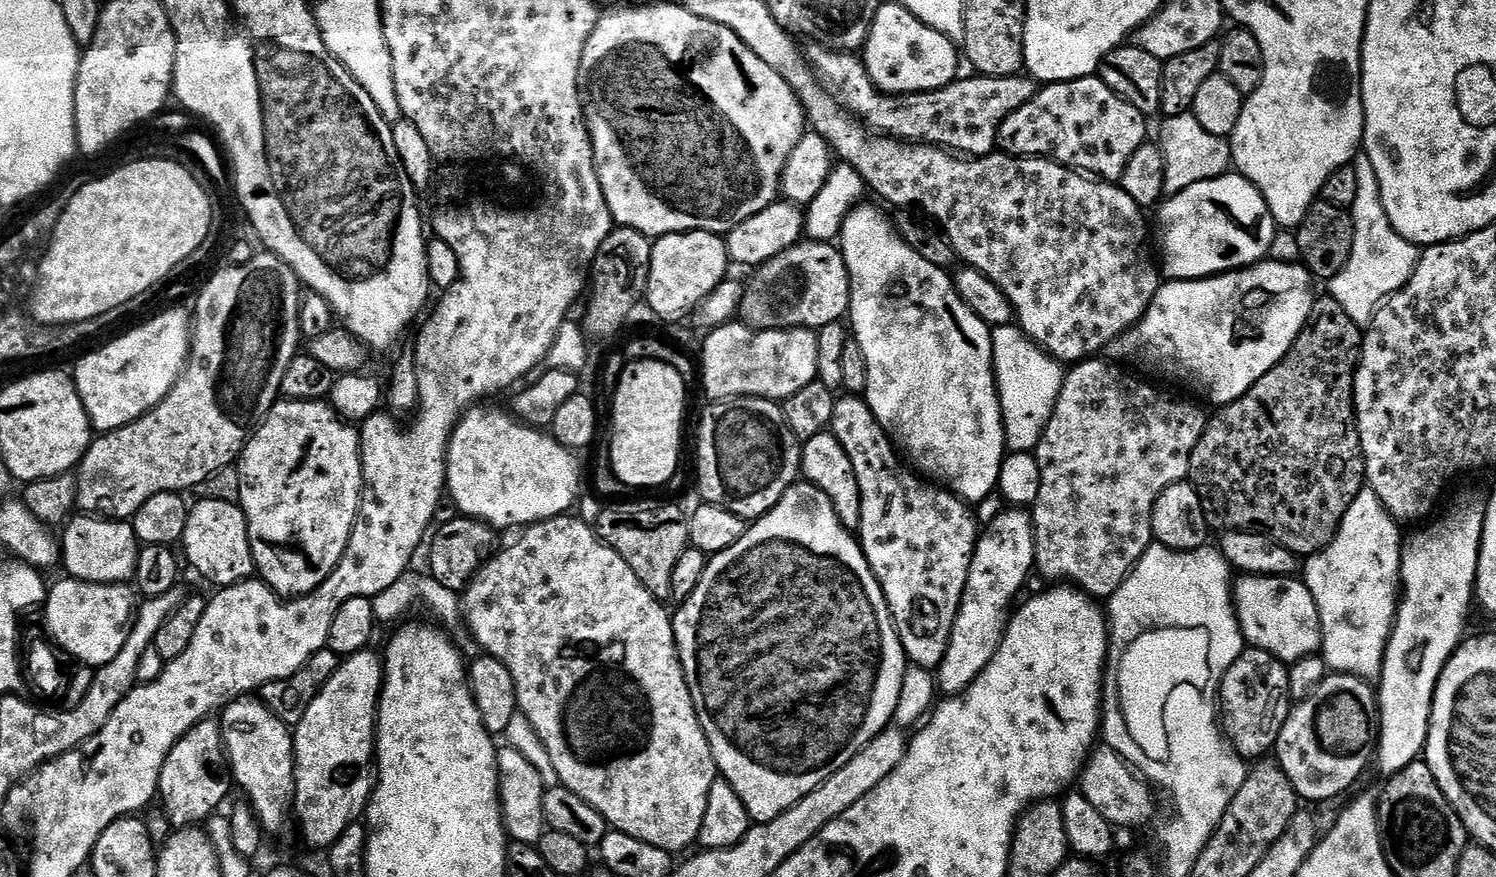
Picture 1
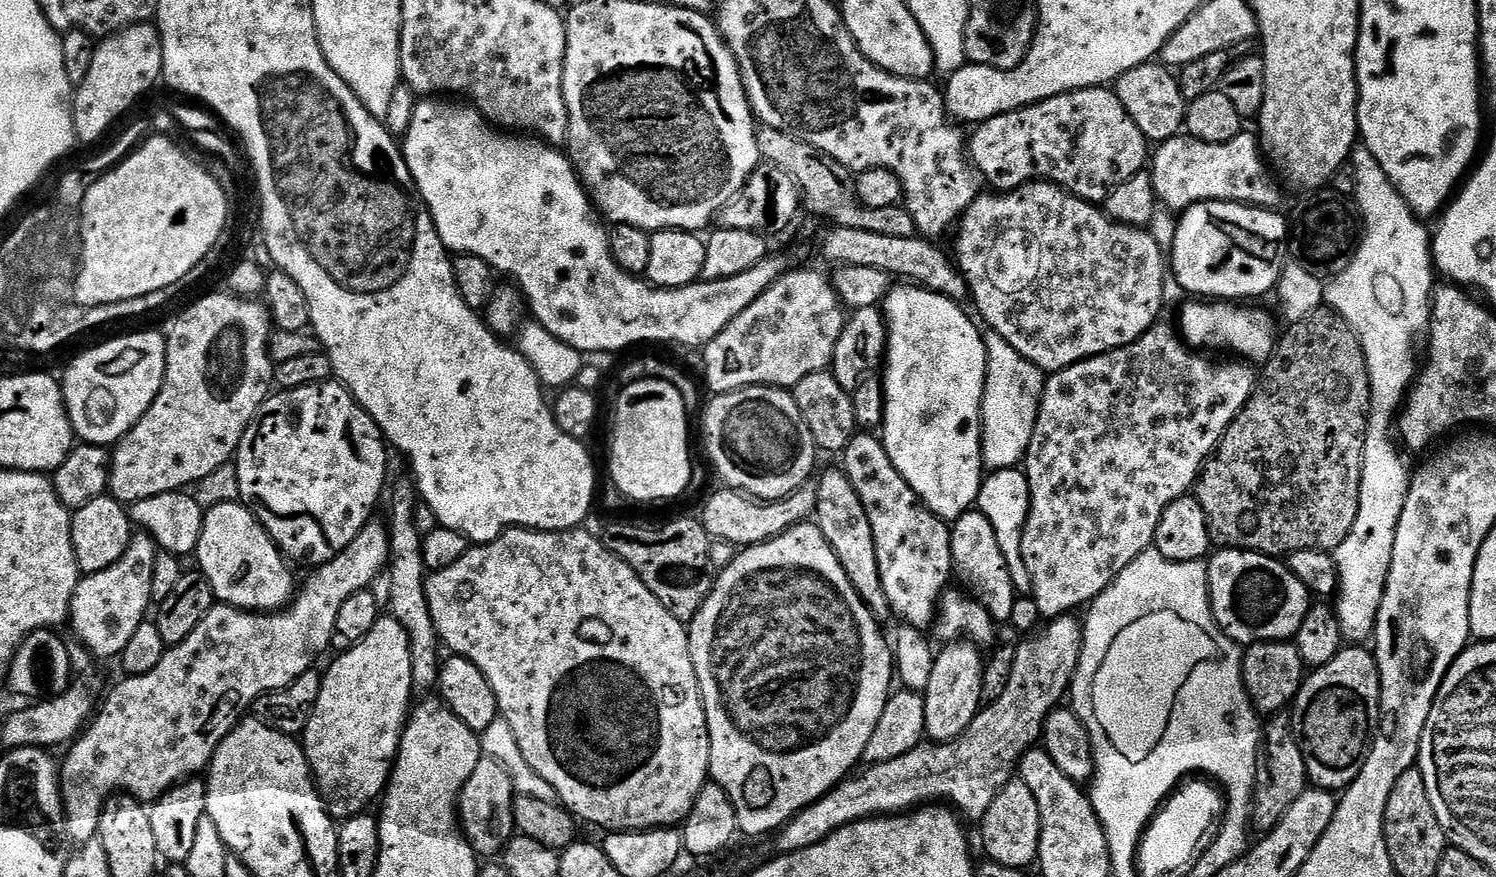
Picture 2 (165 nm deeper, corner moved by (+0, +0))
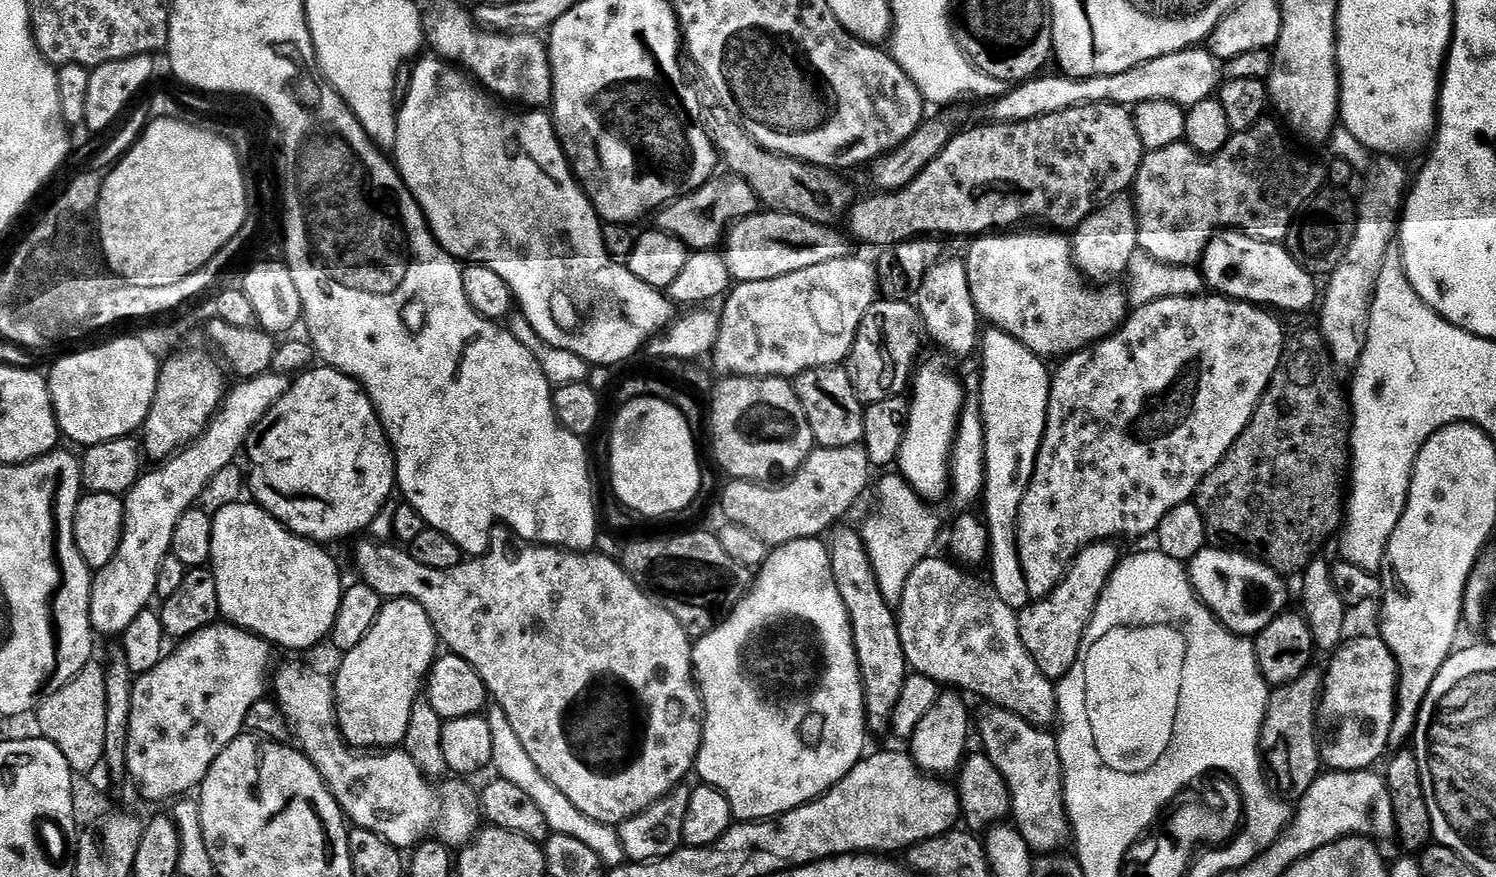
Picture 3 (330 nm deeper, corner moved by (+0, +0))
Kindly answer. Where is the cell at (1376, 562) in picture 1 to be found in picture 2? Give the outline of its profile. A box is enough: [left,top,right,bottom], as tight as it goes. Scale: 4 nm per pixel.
[1326,146,1434,642]

